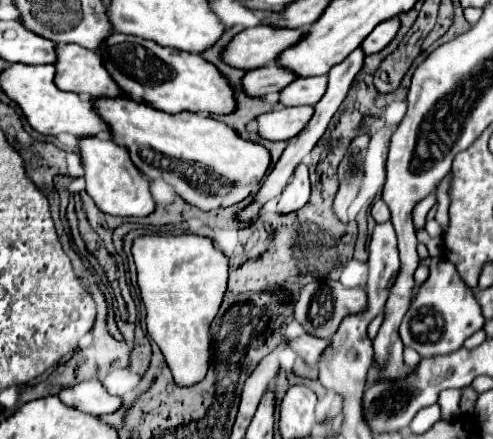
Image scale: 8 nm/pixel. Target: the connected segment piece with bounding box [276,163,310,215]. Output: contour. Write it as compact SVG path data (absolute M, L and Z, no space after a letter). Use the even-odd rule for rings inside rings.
M300 163L300 167L296 167L296 173L294 173L292 183L288 183L286 189L282 191L276 211L278 211L280 215L294 213L294 211L302 209L302 207L308 203L308 197L310 197L308 167L306 167L304 163Z

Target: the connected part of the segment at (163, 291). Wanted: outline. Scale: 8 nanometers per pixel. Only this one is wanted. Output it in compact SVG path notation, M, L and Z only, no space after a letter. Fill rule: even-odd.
M144 235L134 239L132 255L146 305L148 335L160 347L174 383L192 387L206 377L210 367L210 323L226 291L228 257L210 239L198 235Z

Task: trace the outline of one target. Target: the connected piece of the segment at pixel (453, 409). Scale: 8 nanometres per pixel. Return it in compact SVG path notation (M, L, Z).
M446 389L440 393L438 401L440 409L442 409L442 421L454 421L460 413L458 413L458 401L460 401L460 391L458 389Z

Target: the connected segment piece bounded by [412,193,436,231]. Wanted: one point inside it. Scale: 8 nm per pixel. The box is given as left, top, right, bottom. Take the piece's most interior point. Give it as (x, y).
(422, 207)

